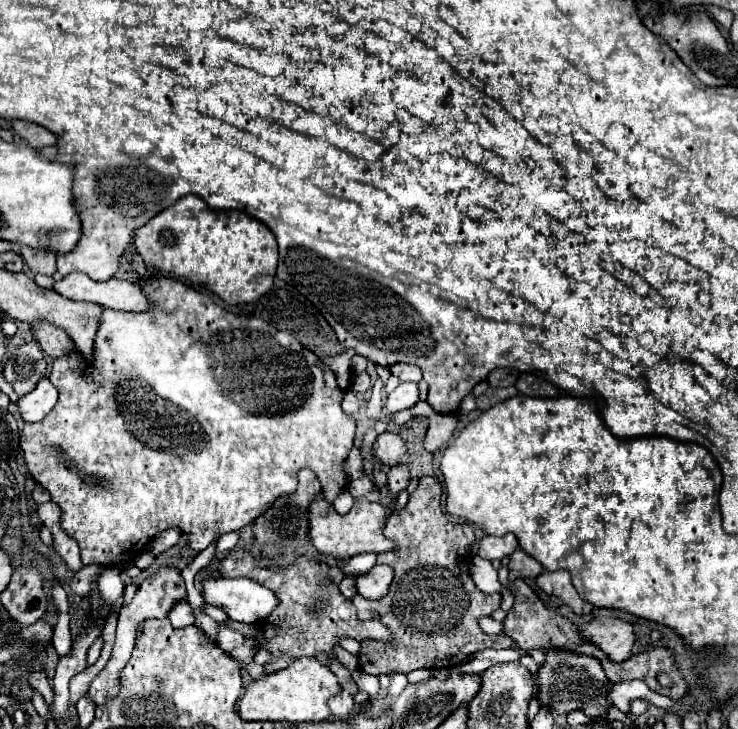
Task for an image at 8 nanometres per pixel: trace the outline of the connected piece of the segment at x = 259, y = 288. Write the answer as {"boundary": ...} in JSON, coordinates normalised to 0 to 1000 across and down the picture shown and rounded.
{"boundary":[[[251,269],[191,310],[180,324],[196,362],[221,376],[259,384],[308,417],[337,417],[370,395],[375,368],[375,329],[343,296],[321,288],[286,288],[270,269]]]}

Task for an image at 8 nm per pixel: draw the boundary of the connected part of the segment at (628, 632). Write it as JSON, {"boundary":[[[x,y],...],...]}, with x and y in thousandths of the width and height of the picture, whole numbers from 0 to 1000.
{"boundary":[[[831,848],[831,850],[801,850],[795,856],[785,859],[785,870],[812,886],[820,900],[831,908],[844,908],[855,900],[855,886],[860,881],[860,870],[858,870],[858,859],[847,850]]]}

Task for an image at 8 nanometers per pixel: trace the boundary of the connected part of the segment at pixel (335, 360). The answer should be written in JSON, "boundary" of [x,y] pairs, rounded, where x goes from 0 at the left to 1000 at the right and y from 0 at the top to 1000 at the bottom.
{"boundary":[[[467,480],[457,488],[440,488],[438,491],[438,497],[454,510],[457,527],[465,535],[473,532],[473,527],[476,527],[476,491],[478,491],[478,486],[481,486],[478,480]]]}

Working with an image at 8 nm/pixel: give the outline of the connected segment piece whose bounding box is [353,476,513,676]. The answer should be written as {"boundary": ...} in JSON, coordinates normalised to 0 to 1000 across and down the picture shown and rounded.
{"boundary":[[[576,653],[568,661],[568,669],[554,680],[554,689],[543,700],[533,700],[524,722],[519,727],[527,741],[538,743],[538,752],[533,757],[516,757],[511,760],[511,771],[524,774],[535,782],[533,801],[527,807],[527,815],[516,823],[495,823],[489,818],[481,818],[478,829],[484,837],[486,850],[503,850],[514,848],[527,864],[535,867],[533,881],[522,883],[514,878],[492,878],[489,881],[489,897],[486,897],[486,914],[497,925],[530,925],[530,922],[546,922],[554,925],[565,916],[611,916],[625,911],[625,905],[633,905],[641,894],[657,892],[657,889],[692,889],[695,878],[690,872],[663,872],[657,870],[646,850],[652,845],[663,845],[668,837],[679,829],[679,815],[657,815],[652,812],[636,787],[636,765],[638,765],[638,746],[644,743],[644,730],[636,719],[614,719],[608,716],[606,705],[598,700],[598,664],[587,653]]]}

